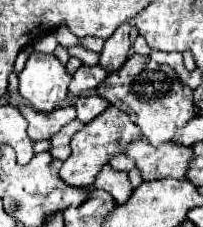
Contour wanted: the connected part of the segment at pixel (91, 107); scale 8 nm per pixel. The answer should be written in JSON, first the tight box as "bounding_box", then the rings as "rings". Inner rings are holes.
{"bounding_box":[74,95,110,123],"rings":[[[90,95],[90,97],[78,97],[74,107],[78,111],[78,119],[82,123],[90,123],[94,117],[98,117],[110,103],[104,97],[98,95]]]}

